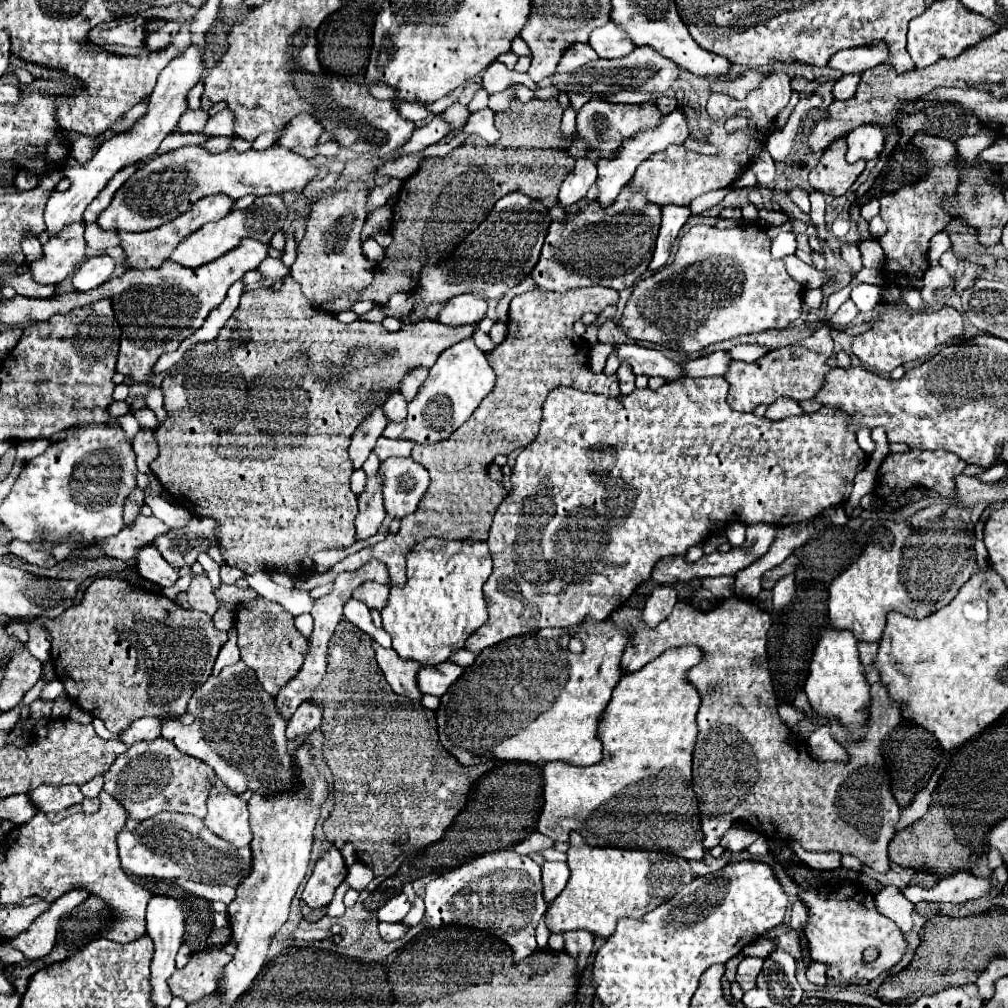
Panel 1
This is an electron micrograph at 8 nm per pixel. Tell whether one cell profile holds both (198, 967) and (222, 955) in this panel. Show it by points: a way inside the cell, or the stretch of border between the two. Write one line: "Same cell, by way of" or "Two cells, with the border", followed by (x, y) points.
Same cell, by way of (212, 968)

